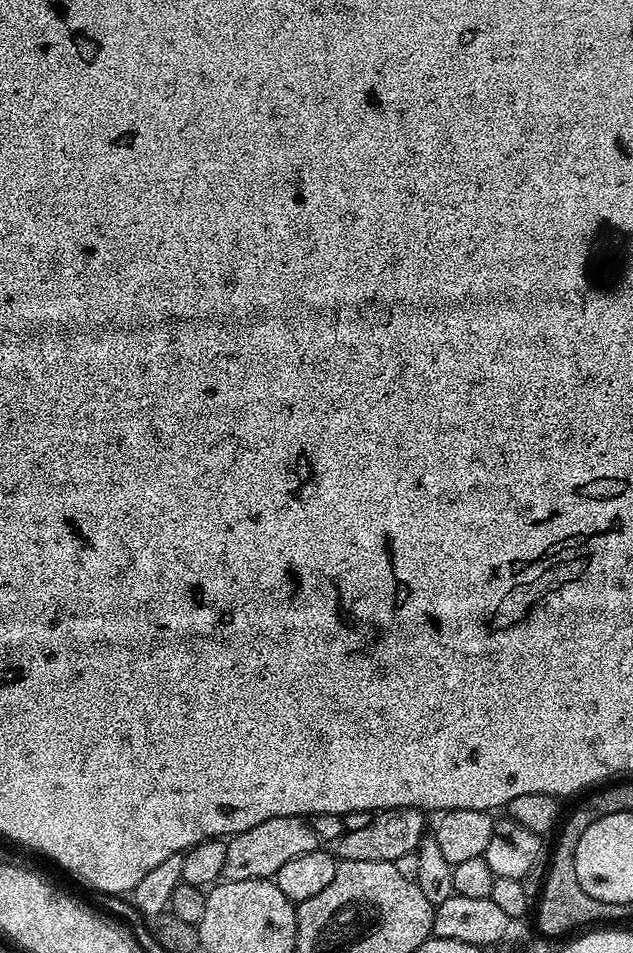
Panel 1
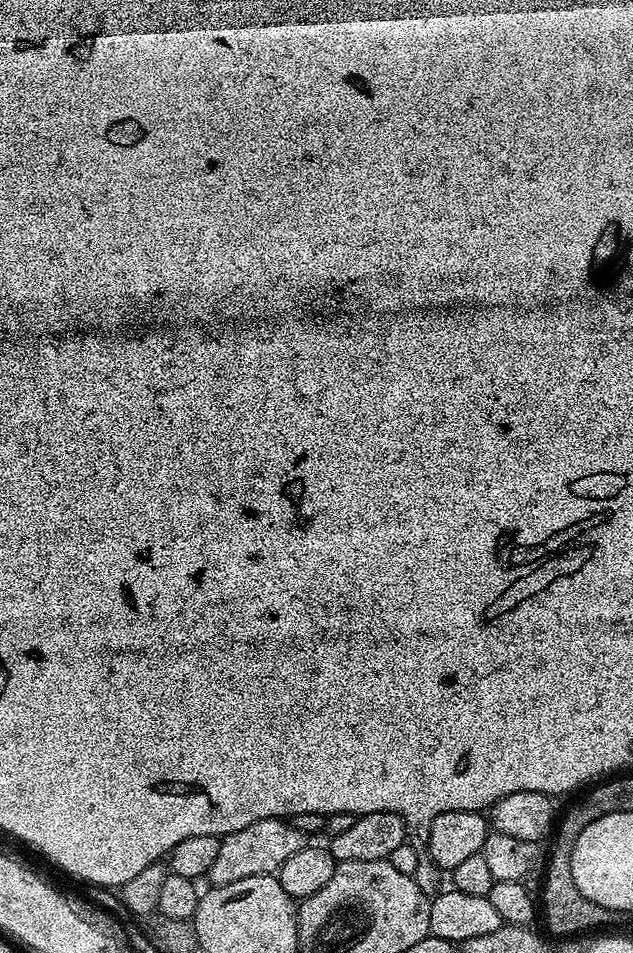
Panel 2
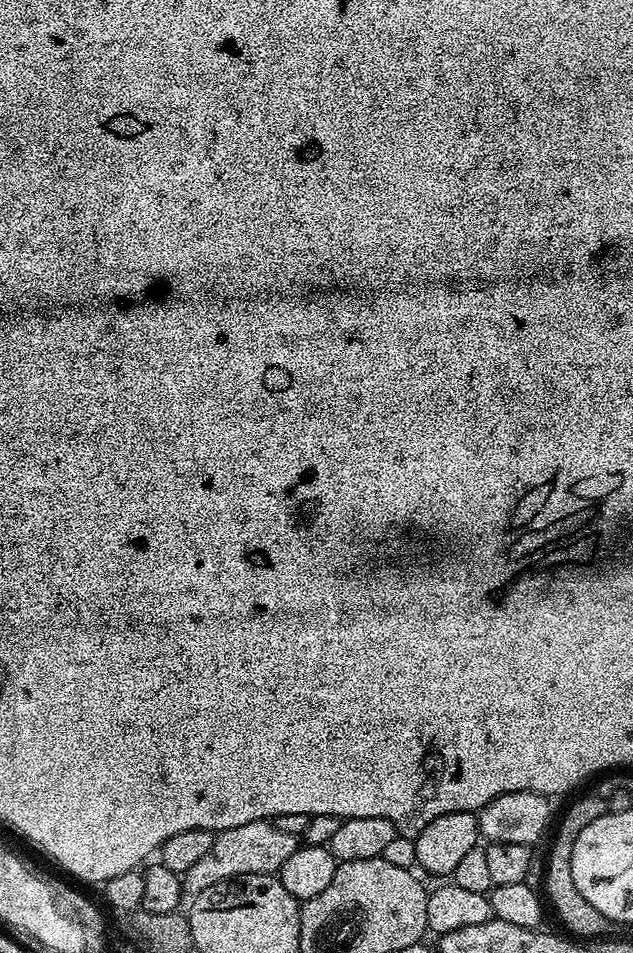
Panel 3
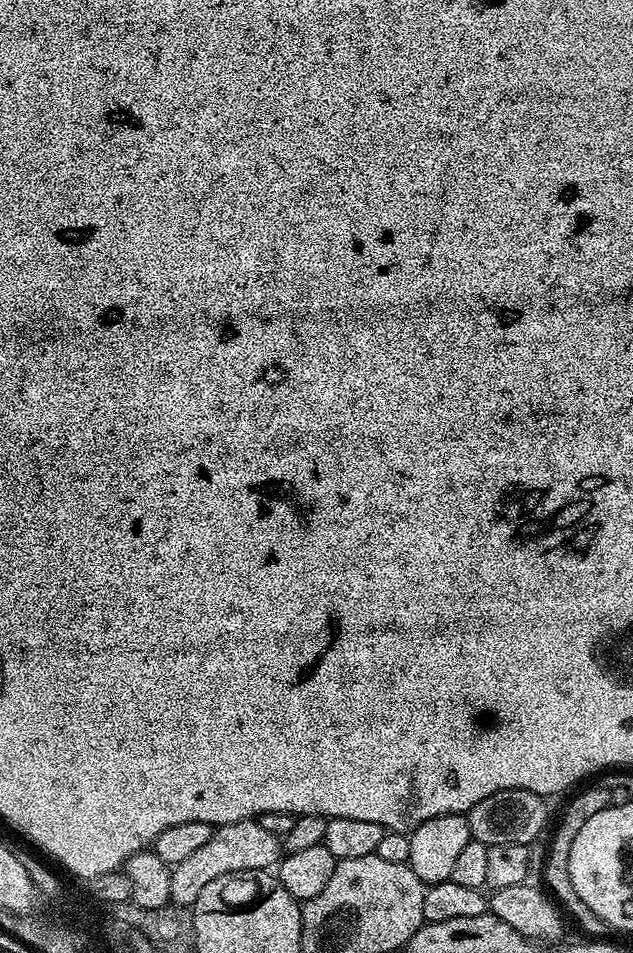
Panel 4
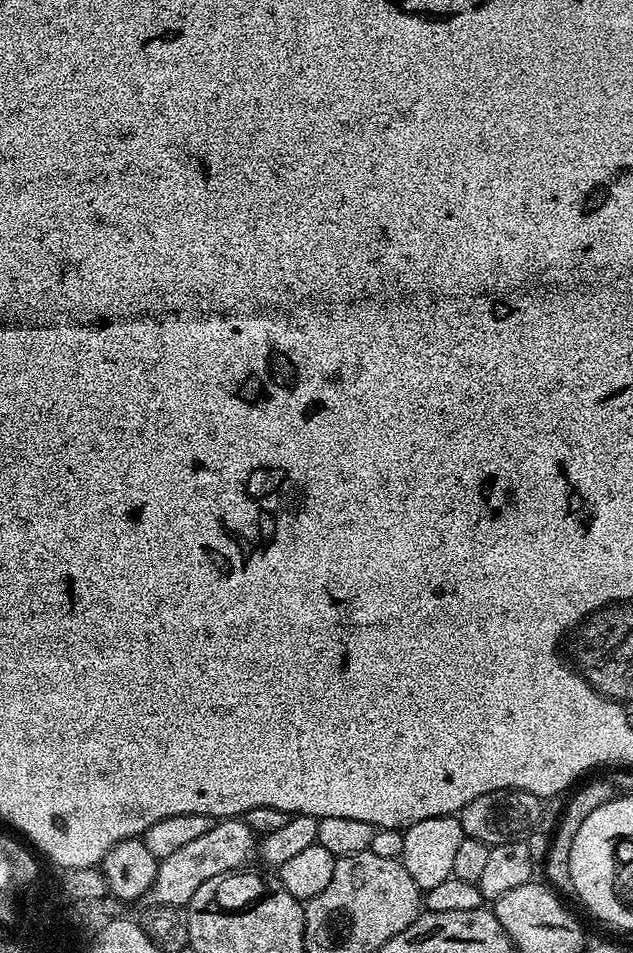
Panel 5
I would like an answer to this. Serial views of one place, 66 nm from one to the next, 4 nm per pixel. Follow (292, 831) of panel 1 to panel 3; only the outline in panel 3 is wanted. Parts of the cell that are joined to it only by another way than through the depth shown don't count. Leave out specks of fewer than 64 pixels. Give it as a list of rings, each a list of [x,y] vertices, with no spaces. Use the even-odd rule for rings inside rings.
[[[267,820],[246,822],[246,826],[234,826],[225,832],[218,832],[210,854],[206,854],[195,866],[190,866],[188,872],[183,873],[183,891],[195,894],[207,888],[215,889],[217,886],[227,885],[232,882],[227,880],[232,880],[235,876],[248,878],[279,873],[282,862],[286,862],[286,858],[294,854],[296,847],[297,836],[282,834],[282,830],[278,830]]]

